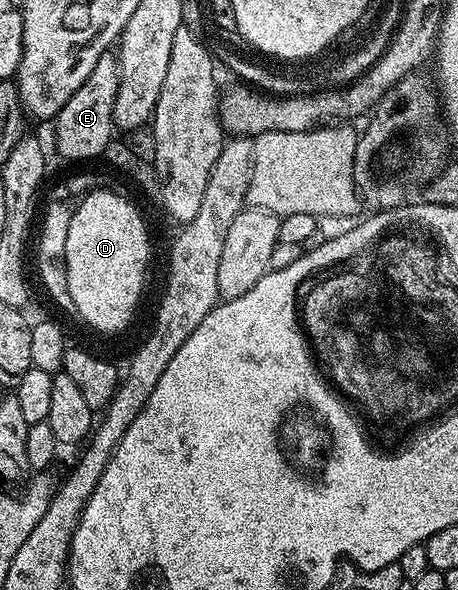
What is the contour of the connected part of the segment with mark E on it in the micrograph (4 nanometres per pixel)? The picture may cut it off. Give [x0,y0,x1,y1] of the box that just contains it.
[56,53,118,159]

